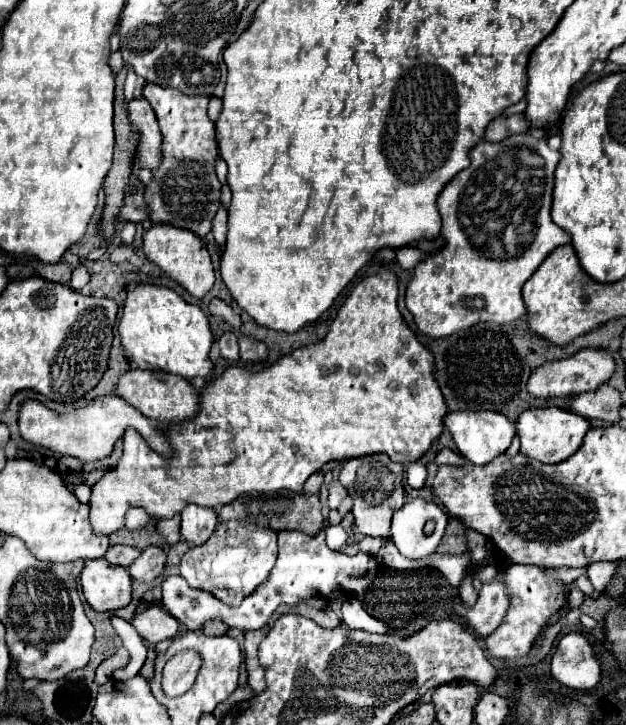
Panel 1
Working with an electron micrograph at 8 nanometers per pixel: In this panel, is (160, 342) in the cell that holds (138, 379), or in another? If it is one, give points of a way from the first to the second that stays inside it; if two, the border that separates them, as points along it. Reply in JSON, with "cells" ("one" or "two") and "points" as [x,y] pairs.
{"cells":"two","points":[[131,368],[142,368],[154,371],[162,370],[163,372],[169,374],[182,376],[183,378],[186,378],[189,381]]}

